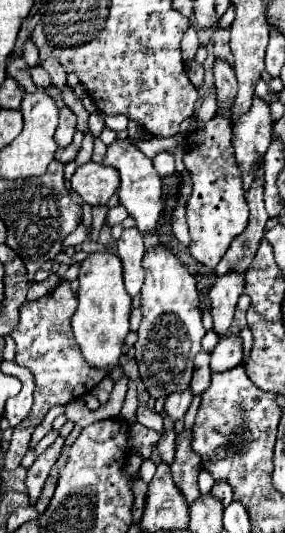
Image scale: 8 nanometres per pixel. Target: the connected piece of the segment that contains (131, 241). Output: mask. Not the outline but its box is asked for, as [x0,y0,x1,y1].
[117,227,145,297]

